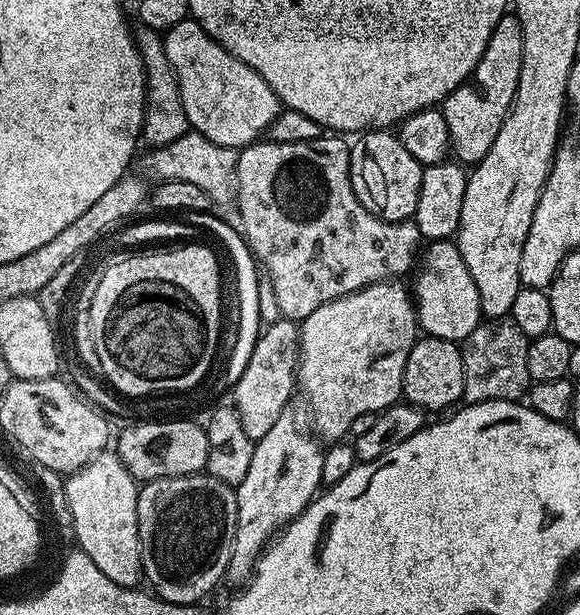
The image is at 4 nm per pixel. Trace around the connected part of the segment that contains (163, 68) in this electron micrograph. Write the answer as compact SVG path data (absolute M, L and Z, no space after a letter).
M141 24L136 27L135 41L145 69L145 115L141 125L144 145L156 148L172 144L189 132L191 127L187 112L183 112L183 96L179 96L179 80L175 76L175 68L171 68L171 60L167 60L165 39L160 33Z

